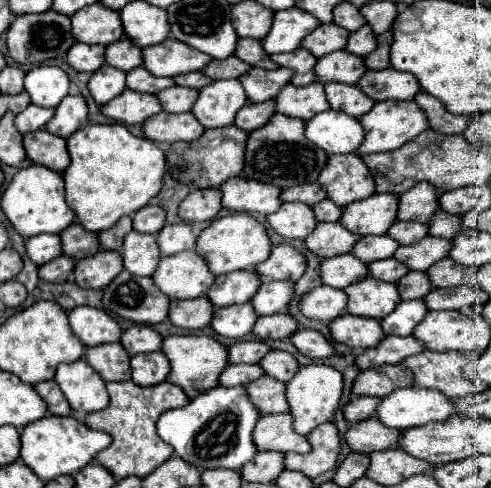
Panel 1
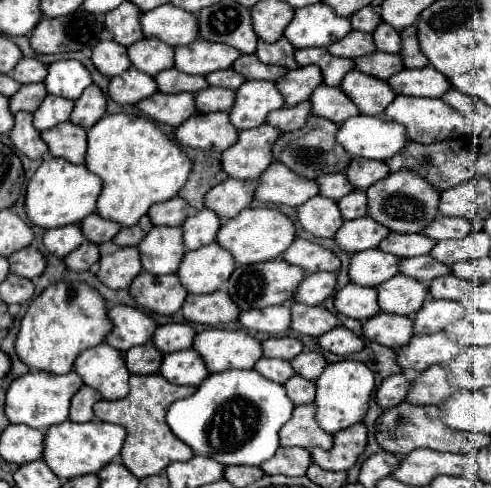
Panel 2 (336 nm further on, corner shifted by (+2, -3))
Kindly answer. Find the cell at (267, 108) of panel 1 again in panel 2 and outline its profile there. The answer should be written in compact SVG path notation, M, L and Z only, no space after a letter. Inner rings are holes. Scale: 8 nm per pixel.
M304 101L296 107L284 107L284 109L272 111L268 115L268 123L278 127L282 133L286 133L286 131L302 129L310 115L312 115L312 105L310 105L310 101Z

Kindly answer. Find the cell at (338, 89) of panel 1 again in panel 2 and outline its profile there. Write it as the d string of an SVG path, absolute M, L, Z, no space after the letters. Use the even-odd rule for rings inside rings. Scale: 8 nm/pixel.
M356 69L344 77L340 87L360 107L360 113L364 115L380 115L396 97L386 81L374 79Z

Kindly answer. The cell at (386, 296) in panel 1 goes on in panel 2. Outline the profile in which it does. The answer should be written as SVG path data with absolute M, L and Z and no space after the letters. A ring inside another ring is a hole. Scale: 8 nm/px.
M400 273L390 281L378 285L376 289L378 289L378 305L382 311L406 317L414 317L428 295L428 287L424 283Z

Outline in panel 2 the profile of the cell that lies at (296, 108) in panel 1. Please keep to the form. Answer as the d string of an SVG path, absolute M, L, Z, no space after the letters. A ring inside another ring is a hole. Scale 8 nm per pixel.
M328 85L316 87L316 91L310 97L310 103L314 115L326 117L334 123L342 123L348 117L360 115L360 109L348 95L344 95L340 87L328 87Z

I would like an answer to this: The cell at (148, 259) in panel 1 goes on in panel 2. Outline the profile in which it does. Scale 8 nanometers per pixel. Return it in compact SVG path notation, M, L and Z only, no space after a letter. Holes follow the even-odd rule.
M154 227L138 245L144 271L152 275L176 273L184 259L180 227Z

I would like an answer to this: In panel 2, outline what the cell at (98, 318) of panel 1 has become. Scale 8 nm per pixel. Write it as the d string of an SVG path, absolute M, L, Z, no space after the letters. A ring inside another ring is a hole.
M116 305L110 309L108 315L114 323L114 329L110 331L112 335L106 337L106 343L110 343L122 353L130 347L148 343L158 327L150 315L130 305Z

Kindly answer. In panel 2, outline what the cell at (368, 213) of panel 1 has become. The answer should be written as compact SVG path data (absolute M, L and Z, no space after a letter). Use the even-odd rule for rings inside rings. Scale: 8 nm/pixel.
M408 169L390 173L386 179L368 187L366 193L368 193L368 215L396 233L422 233L438 215L440 191L436 191L436 187L432 187L424 177Z

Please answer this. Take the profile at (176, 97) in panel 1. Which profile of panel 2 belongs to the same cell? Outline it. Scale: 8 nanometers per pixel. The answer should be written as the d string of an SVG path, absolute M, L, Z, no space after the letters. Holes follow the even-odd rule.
M206 87L200 93L196 93L196 107L200 113L212 113L228 111L232 109L236 91L222 89L222 87Z

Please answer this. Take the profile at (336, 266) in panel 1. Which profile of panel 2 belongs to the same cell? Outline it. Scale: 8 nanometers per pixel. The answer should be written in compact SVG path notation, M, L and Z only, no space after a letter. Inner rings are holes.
M366 249L352 255L350 261L350 281L364 285L364 287L376 287L380 283L398 275L398 263L400 259L396 255L390 255L380 249Z

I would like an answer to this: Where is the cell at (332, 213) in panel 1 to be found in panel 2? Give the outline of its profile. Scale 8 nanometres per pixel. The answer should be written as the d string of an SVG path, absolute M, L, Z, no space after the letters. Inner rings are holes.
M352 191L350 195L342 197L338 201L338 205L340 205L344 219L358 219L368 213L368 199L366 199L364 191ZM348 215L352 215L352 217L348 217Z

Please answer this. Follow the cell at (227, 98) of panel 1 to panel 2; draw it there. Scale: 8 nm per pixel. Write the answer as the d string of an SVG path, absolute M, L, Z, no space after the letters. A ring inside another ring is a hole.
M246 81L236 91L236 103L230 109L230 121L238 131L260 127L266 123L266 115L270 111L282 109L284 105L284 97L276 89L274 81Z

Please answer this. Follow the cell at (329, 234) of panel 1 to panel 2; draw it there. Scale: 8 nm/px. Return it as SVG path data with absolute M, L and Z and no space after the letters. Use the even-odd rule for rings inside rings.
M360 217L352 221L344 221L344 225L338 229L334 235L336 243L348 251L348 253L358 253L364 249L378 247L382 239L388 237L388 227L376 223L370 217Z

